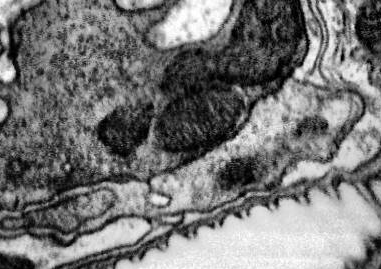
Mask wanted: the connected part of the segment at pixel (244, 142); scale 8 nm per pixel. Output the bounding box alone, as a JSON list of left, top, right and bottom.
[29,76,363,244]

